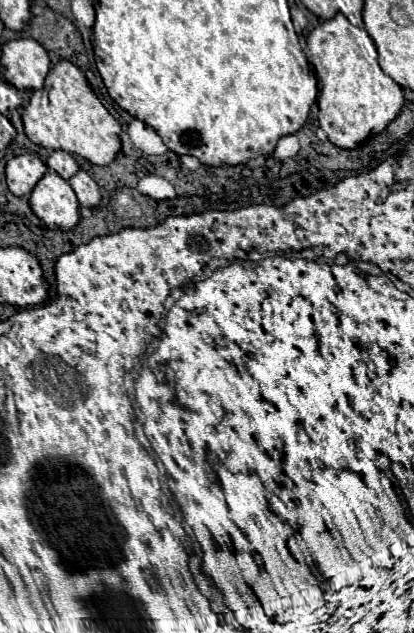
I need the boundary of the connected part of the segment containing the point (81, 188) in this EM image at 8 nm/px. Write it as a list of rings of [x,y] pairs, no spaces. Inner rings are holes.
[[[80,170],[78,174],[74,174],[70,180],[70,186],[74,188],[74,192],[76,192],[76,196],[78,196],[78,202],[80,202],[80,206],[88,206],[88,208],[94,208],[94,206],[98,206],[98,202],[100,202],[100,190],[98,190],[98,184],[94,182],[94,178],[88,174],[88,172],[84,172],[84,170]]]

